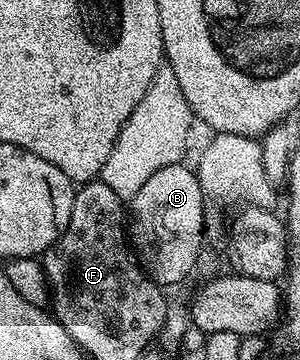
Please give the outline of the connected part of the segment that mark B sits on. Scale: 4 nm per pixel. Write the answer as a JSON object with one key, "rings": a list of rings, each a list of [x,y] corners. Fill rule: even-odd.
{"rings":[[[180,162],[157,170],[157,174],[142,184],[129,204],[129,240],[136,261],[160,286],[183,281],[192,272],[203,244],[207,203],[196,171],[185,165]]]}

